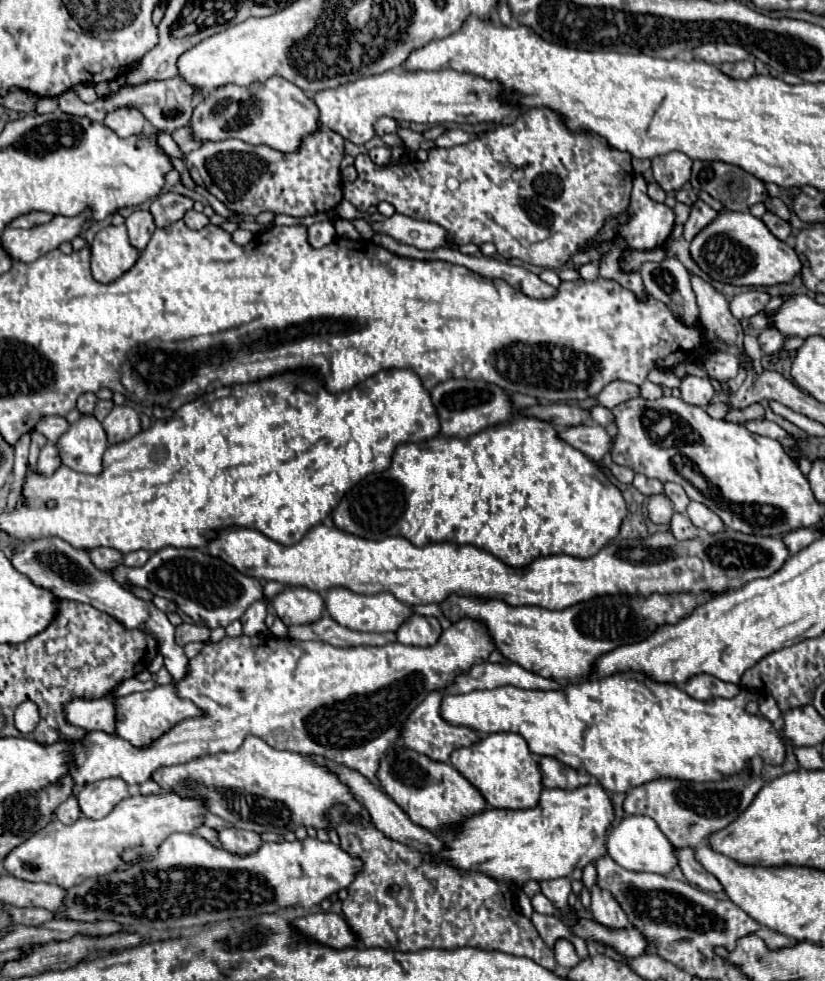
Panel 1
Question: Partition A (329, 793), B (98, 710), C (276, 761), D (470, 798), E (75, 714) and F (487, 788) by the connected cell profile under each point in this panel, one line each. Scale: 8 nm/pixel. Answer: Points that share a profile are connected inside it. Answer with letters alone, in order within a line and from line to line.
A C
B E
D
F

